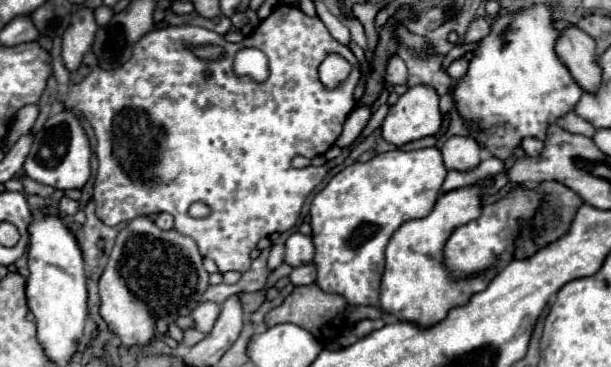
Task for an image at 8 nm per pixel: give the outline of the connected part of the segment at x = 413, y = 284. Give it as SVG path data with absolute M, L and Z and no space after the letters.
M465 187L443 193L433 211L423 219L413 219L403 223L391 237L387 245L387 263L381 277L379 309L397 317L397 321L413 323L421 329L433 327L443 321L453 307L467 305L471 295L483 291L497 271L489 271L465 281L451 281L449 271L443 267L443 245L451 231L477 219L481 215L481 187Z

